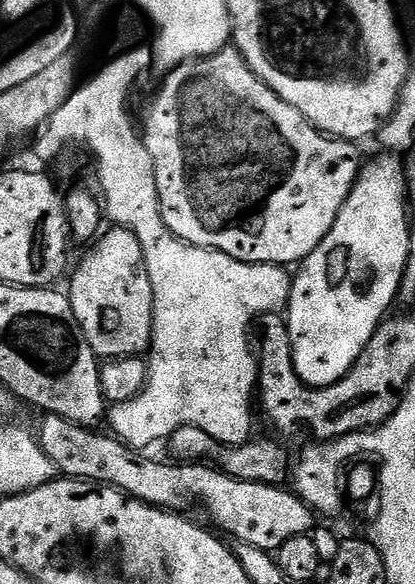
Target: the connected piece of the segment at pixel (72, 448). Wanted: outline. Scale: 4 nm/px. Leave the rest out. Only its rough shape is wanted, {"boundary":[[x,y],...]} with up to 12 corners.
{"boundary":[[39,417],[57,473],[165,510],[204,512],[275,553],[307,536],[295,491],[197,462],[159,464],[111,435]]}

